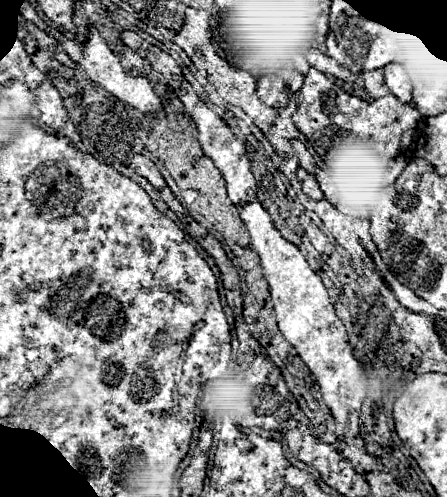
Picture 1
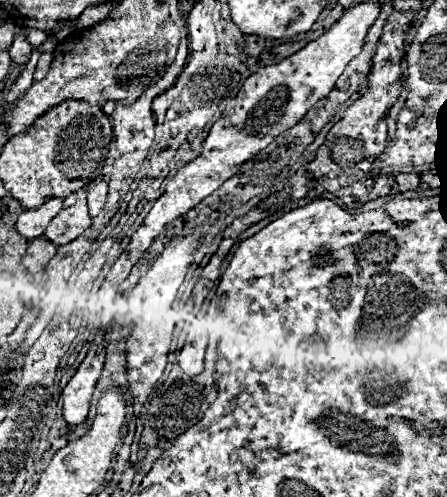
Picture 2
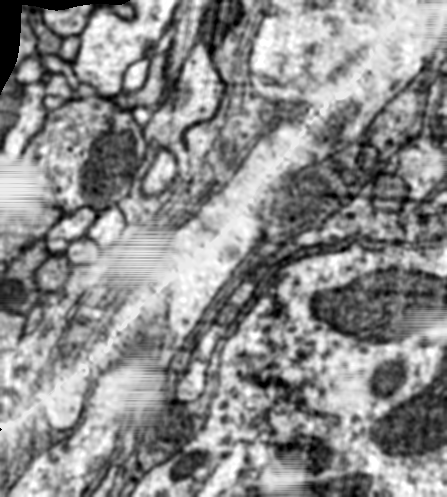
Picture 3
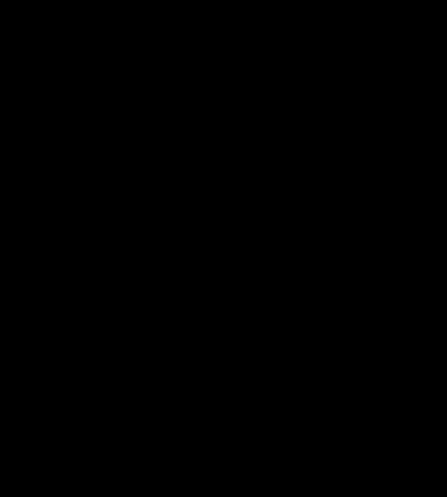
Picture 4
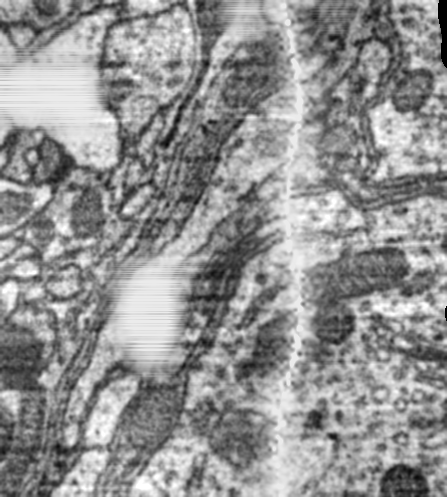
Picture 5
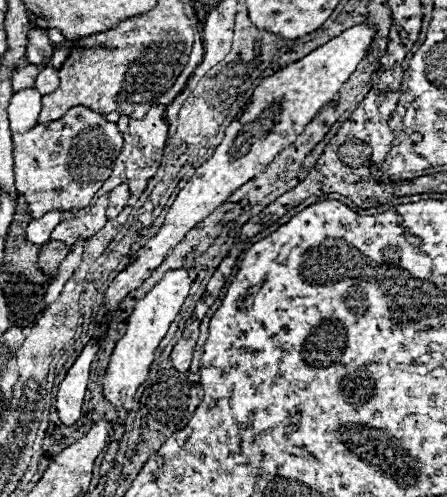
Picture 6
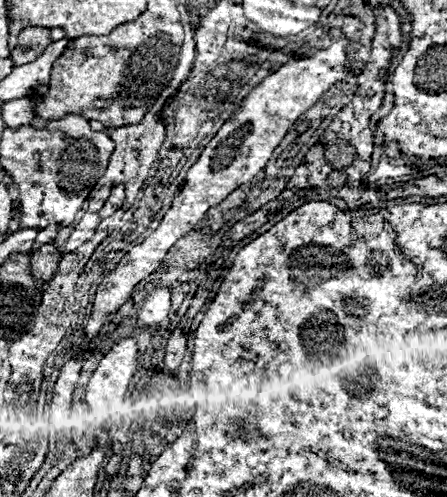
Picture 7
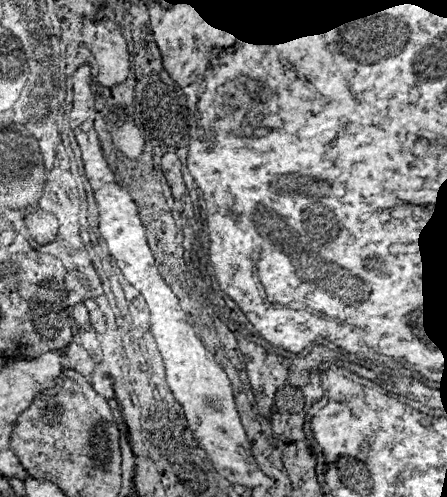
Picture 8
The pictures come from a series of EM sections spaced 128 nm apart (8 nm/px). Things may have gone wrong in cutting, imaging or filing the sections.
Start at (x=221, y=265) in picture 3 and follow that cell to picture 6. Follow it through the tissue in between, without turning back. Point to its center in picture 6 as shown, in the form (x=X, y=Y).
(x=134, y=354)

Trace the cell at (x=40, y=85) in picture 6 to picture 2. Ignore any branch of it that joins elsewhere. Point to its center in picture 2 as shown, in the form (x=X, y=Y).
(x=44, y=65)

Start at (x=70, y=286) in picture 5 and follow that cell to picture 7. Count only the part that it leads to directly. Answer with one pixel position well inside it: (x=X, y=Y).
(x=44, y=262)

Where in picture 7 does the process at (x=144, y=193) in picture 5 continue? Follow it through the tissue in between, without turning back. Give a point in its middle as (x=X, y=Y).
(x=117, y=195)

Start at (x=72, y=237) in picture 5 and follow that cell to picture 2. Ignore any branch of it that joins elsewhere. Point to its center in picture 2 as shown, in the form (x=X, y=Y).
(x=72, y=138)

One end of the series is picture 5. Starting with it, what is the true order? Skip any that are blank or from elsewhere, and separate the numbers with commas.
5, 8, 1, 7, 6, 2, 3

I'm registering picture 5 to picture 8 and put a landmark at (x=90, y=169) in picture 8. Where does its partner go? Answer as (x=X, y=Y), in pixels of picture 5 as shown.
(x=98, y=344)

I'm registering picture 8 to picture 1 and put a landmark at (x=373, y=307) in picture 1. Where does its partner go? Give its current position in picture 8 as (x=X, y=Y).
(x=155, y=435)

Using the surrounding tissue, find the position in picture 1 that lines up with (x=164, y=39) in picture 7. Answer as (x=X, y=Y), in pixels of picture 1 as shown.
(x=437, y=286)

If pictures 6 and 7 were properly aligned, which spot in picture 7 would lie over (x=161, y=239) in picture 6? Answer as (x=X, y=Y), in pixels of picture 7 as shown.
(x=151, y=240)

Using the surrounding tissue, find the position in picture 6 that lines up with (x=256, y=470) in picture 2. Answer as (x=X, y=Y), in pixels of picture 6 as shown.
(x=245, y=469)

